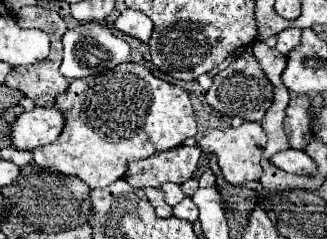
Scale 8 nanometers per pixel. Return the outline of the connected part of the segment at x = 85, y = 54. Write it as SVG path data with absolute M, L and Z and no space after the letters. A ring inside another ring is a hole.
M82 22L74 26L72 30L66 30L66 34L62 36L62 44L64 44L64 60L62 60L60 72L68 80L112 70L120 62L128 62L130 52L132 52L130 44L122 36L118 36L110 26L100 24L100 22Z

